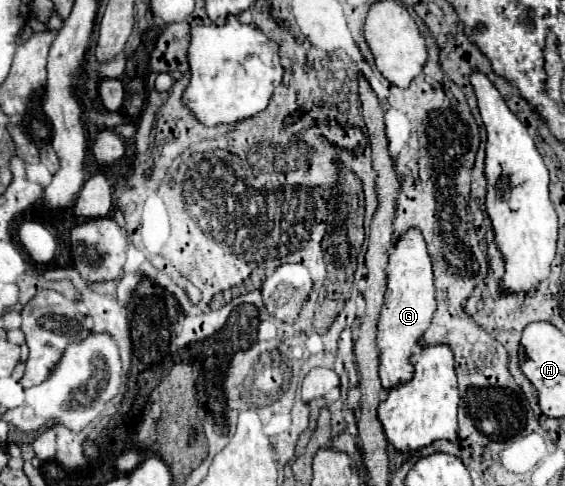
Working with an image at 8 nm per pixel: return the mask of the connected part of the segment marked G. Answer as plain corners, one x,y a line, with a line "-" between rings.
409,230
397,240
395,252
389,256
385,302
377,324
379,378
385,390
411,380
413,366
409,364
409,358
417,350
419,338
429,328
433,312
435,312
435,284
433,284
431,258
421,232

